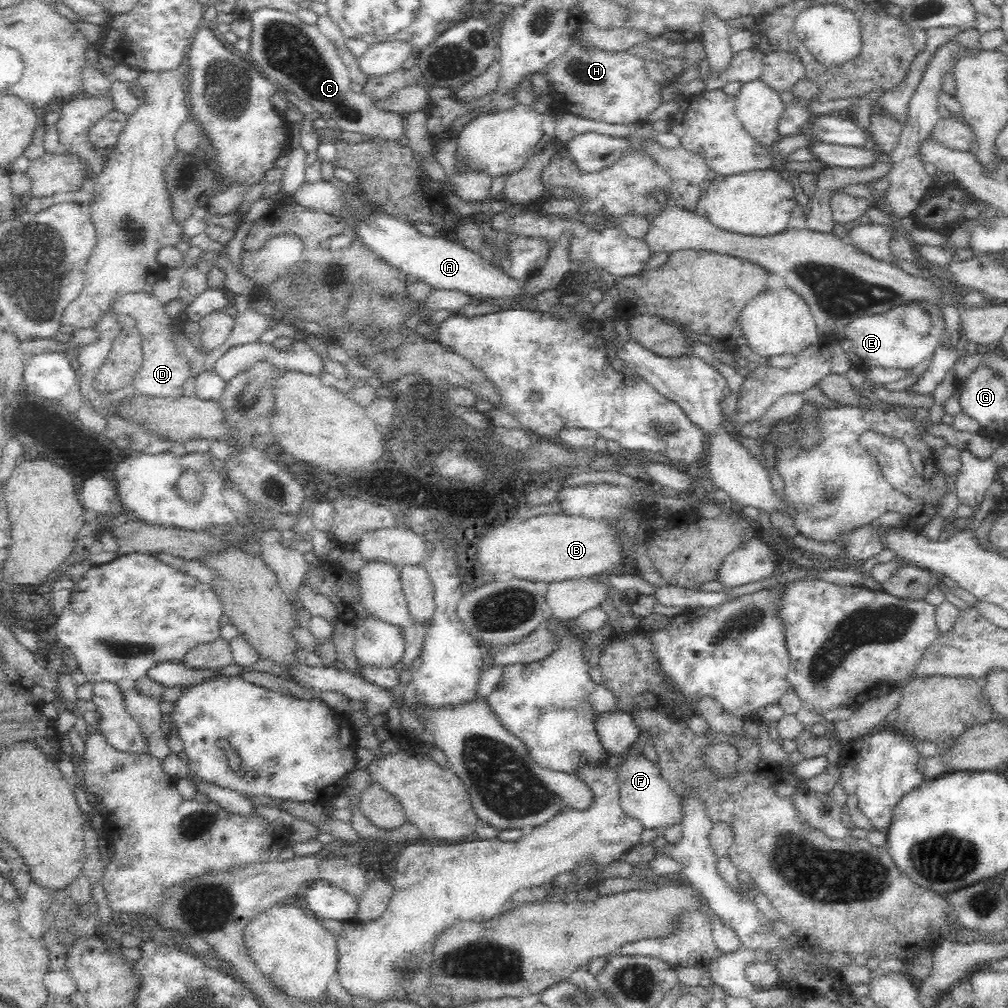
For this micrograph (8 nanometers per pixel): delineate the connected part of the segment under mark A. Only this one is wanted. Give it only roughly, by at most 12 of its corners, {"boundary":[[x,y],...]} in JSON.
{"boundary":[[388,214],[356,224],[365,245],[434,290],[520,298],[526,284],[449,235]]}

